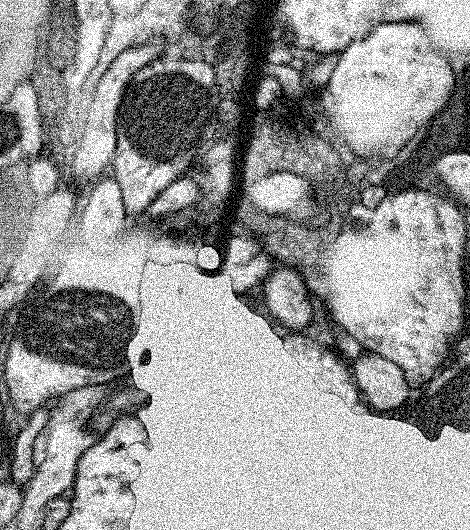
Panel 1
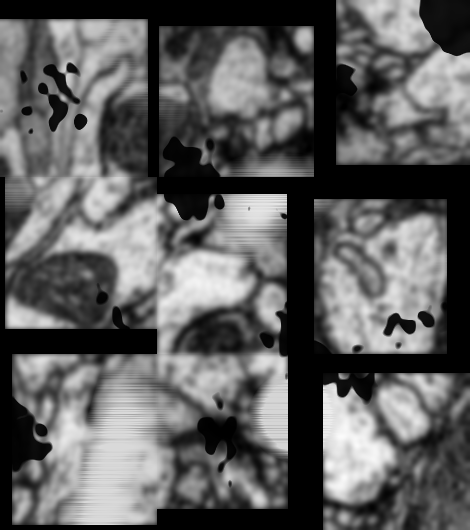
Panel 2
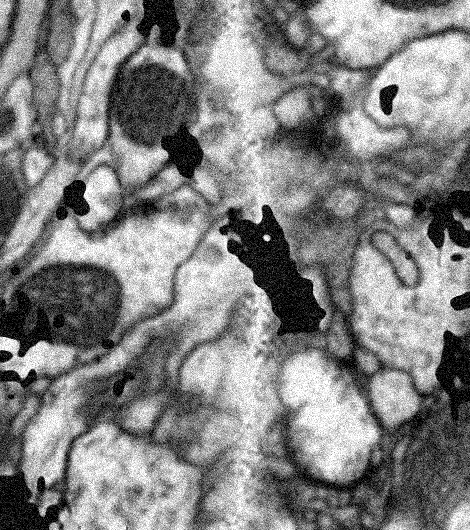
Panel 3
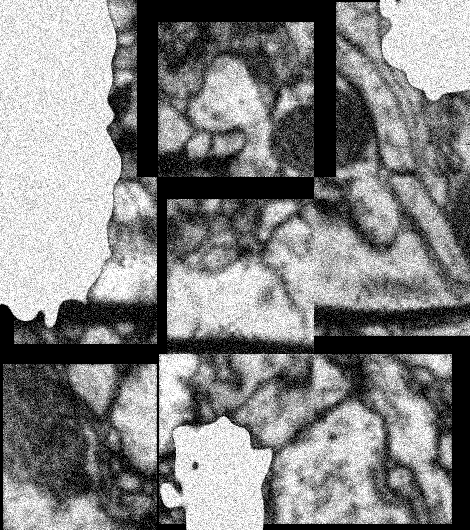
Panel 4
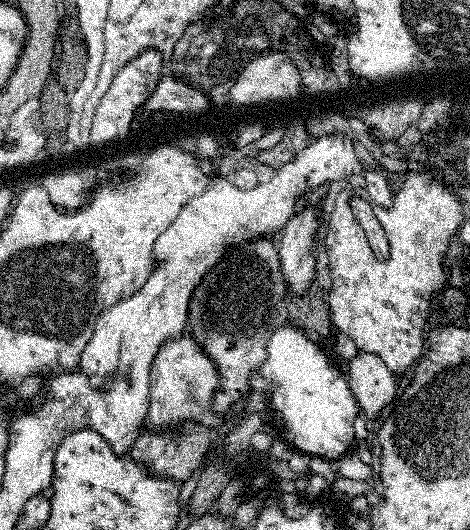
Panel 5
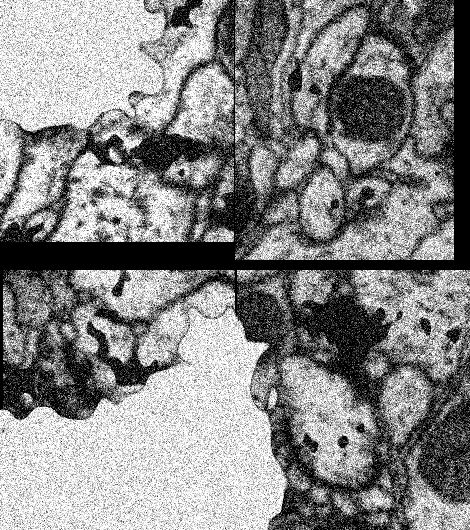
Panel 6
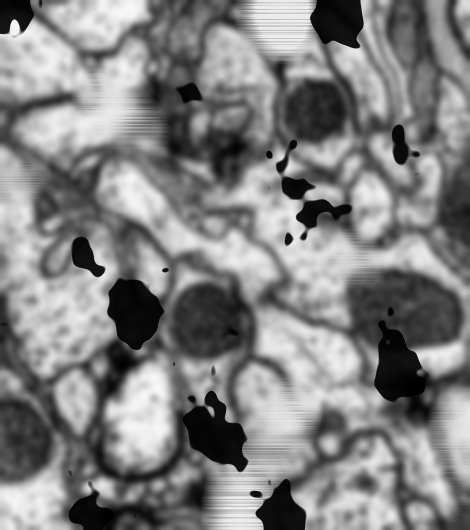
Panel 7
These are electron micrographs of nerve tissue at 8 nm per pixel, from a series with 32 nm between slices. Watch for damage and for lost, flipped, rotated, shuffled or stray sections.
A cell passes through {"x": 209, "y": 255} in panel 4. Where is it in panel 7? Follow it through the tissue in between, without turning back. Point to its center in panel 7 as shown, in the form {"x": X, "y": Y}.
{"x": 216, "y": 225}

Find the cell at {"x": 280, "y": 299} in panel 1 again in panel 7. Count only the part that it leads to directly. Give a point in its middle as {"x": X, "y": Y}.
{"x": 151, "y": 270}

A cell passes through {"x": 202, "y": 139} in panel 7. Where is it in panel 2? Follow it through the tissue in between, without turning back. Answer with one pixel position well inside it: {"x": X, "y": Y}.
{"x": 262, "y": 127}

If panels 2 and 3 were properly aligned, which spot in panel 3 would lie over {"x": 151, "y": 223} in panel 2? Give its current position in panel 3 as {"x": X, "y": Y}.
{"x": 146, "y": 241}

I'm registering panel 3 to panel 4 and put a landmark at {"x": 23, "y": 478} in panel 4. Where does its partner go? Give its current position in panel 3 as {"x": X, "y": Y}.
{"x": 469, "y": 494}

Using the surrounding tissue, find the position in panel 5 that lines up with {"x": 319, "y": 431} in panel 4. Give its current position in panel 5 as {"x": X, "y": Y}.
{"x": 116, "y": 464}

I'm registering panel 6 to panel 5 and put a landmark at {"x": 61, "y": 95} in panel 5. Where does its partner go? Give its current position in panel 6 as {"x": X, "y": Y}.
{"x": 261, "y": 67}

